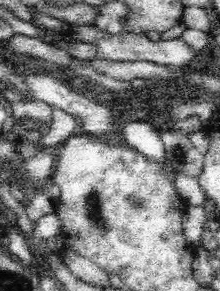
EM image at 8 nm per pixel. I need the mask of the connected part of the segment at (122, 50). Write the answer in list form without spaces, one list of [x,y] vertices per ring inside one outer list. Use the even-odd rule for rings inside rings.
[[[95,24],[86,26],[72,27],[69,32],[71,37],[79,39],[81,42],[91,42],[97,47],[97,59],[104,59],[104,62],[133,62],[149,61],[159,66],[183,67],[189,64],[195,58],[195,51],[185,43],[181,37],[172,40],[160,40],[157,42],[150,41],[143,33],[101,33]]]

